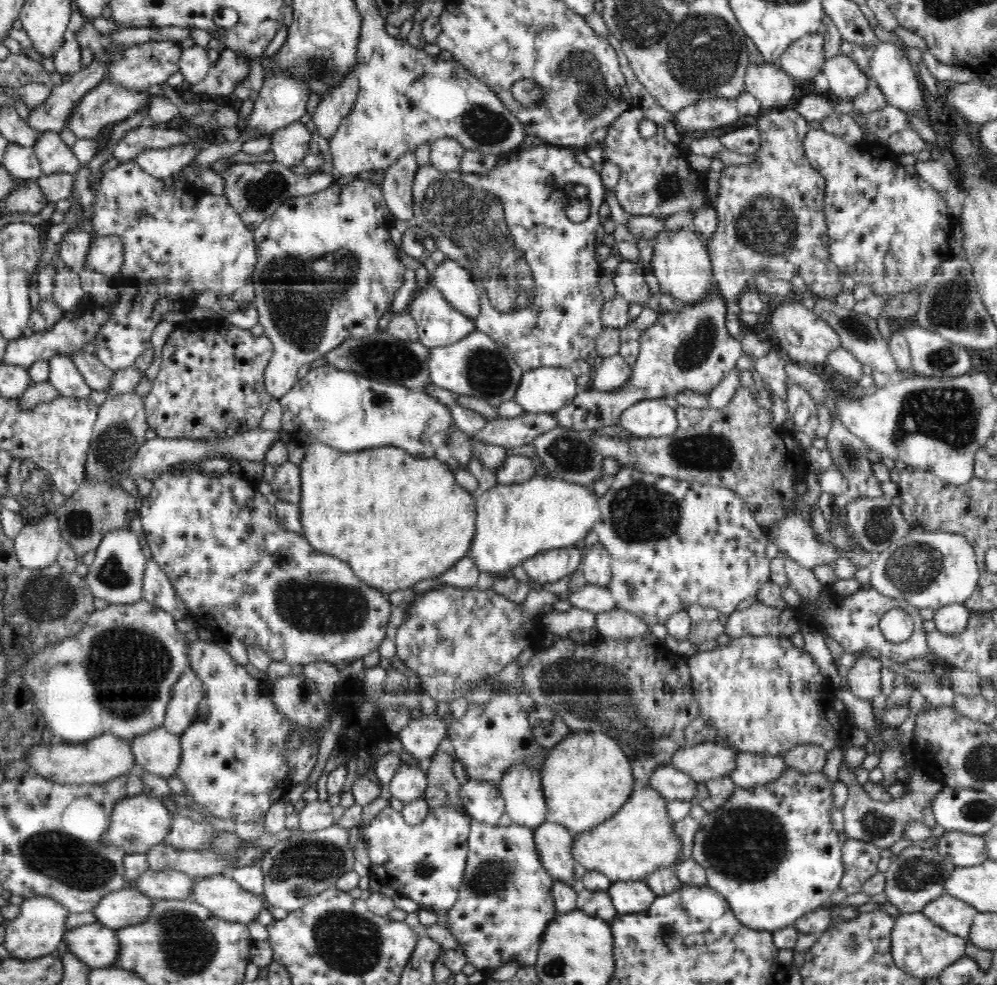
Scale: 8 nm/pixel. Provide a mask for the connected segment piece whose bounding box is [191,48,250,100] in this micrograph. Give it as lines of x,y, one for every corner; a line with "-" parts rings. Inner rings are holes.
226,48
220,52
219,60
212,63
206,78
192,85
191,91
212,98
220,96
233,100
234,87
237,82
248,78
249,68
247,60
239,52

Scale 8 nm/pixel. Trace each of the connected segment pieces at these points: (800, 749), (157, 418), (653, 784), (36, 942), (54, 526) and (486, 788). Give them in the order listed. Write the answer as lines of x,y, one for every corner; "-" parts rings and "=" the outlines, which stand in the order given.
796,745
789,748
781,757
788,767
803,774
822,771
826,762
827,750
820,745
=
213,317
204,320
204,326
196,324
182,324
178,330
174,330
168,340
162,347
162,362
160,362
160,372
153,378
151,390
144,397
145,411
147,414
147,425
150,430
156,431
160,438
170,438
176,440
220,440
220,438
230,438
236,434
246,433
254,428
259,428
259,422
264,416
270,401
273,399
267,392
264,384
265,369
268,367
270,358
273,353
273,345
270,338
264,333
262,336
253,336
250,330
239,328
238,326
228,323
226,319
=
670,764
654,769
654,774
650,776
649,788
658,791
662,798
668,801
690,801
698,797
697,785
698,781
694,781
686,772
=
25,897
20,905
20,914
5,925
4,947
10,951
10,956
22,960
34,960
36,957
50,955
58,948
67,931
66,921
69,911
58,901
50,897
=
52,513
23,525
13,541
16,557
26,569
44,569
57,562
58,553
64,545
58,517
=
470,778
462,784
460,796
463,808
474,821
494,825
505,813
504,797
492,782

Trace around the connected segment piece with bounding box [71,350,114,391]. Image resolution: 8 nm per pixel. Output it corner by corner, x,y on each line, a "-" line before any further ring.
79,350
74,353
71,360
90,388
105,391
112,384
114,371
108,369
94,353

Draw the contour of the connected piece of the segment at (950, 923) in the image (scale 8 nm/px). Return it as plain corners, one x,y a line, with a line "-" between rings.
945,893
924,907
922,912
931,922
964,938
969,935
974,916
979,912
971,904

